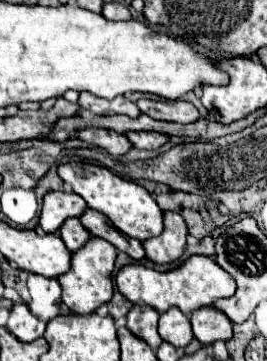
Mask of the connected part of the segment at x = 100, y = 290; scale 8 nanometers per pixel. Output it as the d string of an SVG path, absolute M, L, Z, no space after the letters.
M96 236L90 238L90 244L82 248L82 252L72 254L72 268L70 272L62 274L58 278L62 286L62 302L70 308L74 314L94 314L98 306L108 304L112 300L112 272L114 272L114 260L118 250L106 242L98 240Z

